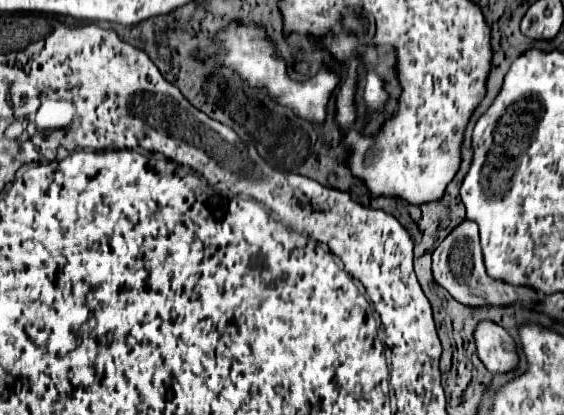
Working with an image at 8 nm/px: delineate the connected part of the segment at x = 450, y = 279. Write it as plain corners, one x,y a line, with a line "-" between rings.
462,220
434,250
432,254
432,272
434,280
444,286
458,302
466,306
482,306
482,304
512,304
512,302
522,302
524,306
544,310
544,302
538,300
538,290
534,292
528,286
514,286
502,280
496,280
486,274
484,260
482,260
482,250
480,250
480,238
478,238
478,226
472,220

